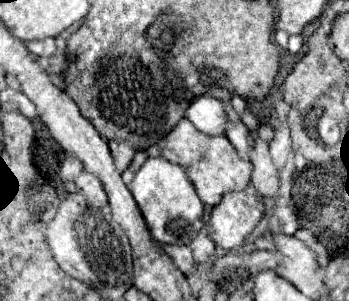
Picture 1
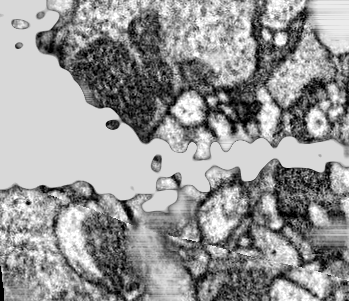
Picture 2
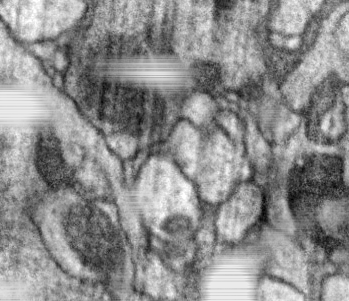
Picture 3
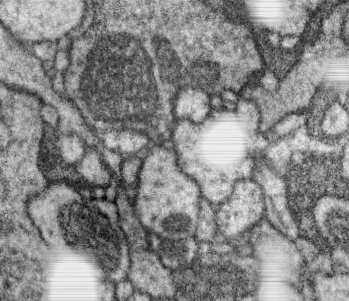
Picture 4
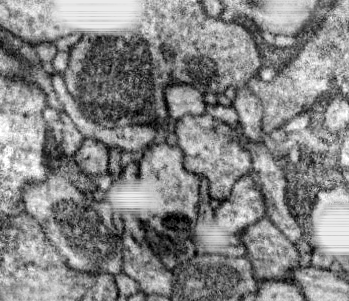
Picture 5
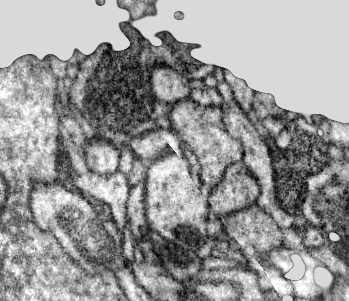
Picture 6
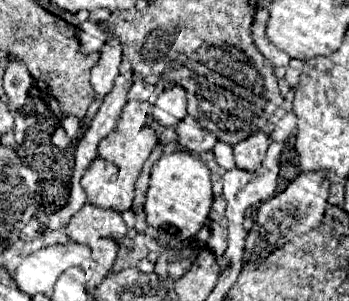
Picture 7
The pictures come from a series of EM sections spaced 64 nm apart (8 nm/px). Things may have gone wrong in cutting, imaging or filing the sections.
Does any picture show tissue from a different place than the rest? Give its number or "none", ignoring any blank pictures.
none

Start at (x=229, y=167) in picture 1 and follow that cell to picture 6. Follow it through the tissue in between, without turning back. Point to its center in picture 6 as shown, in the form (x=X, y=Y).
(x=202, y=128)

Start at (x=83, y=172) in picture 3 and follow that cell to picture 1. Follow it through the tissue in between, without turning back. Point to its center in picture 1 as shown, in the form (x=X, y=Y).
(x=86, y=185)

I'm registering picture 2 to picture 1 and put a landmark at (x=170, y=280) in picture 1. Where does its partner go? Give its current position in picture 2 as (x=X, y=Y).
(x=184, y=284)

